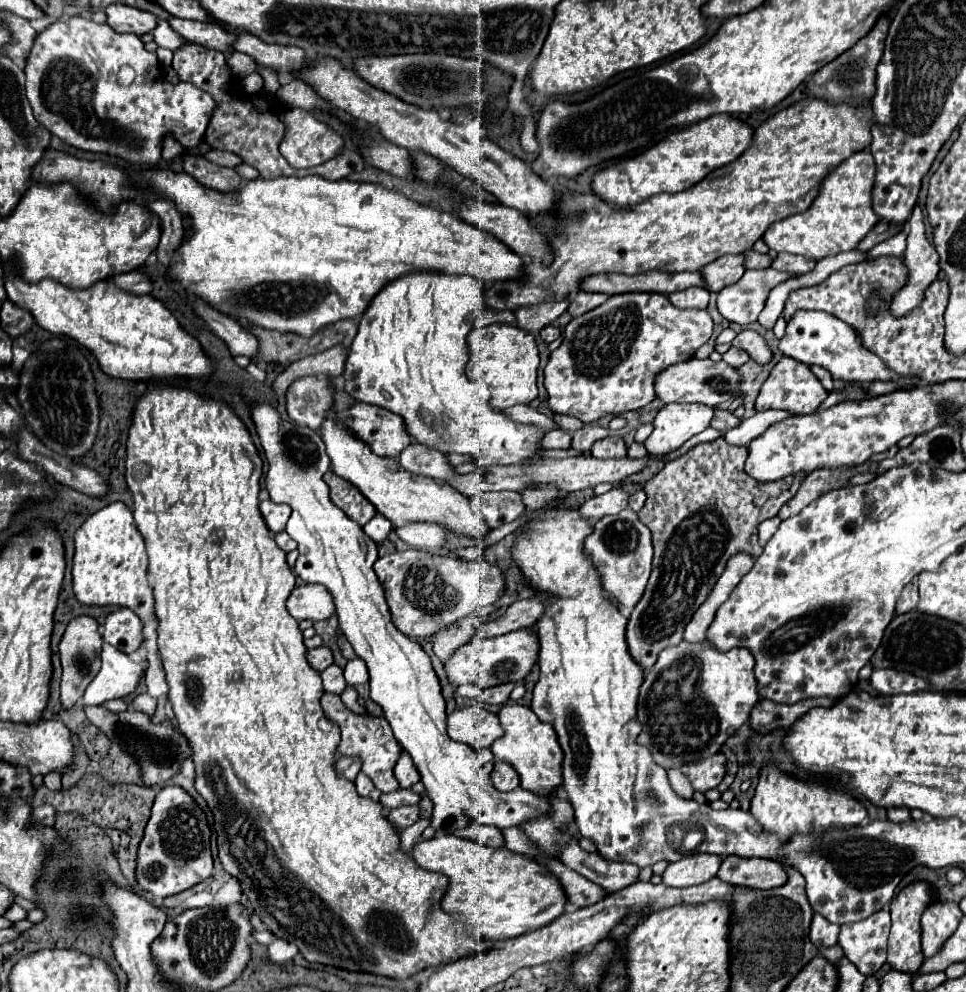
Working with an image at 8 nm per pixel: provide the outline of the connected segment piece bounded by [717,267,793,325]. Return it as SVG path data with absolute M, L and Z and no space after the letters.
M773 267L747 271L741 281L727 285L717 293L717 309L721 317L737 325L755 323L767 301L769 291L789 277L793 275L787 271L777 271Z

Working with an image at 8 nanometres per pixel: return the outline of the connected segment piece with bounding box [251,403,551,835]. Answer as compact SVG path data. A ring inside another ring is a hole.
M251 403L251 417L269 461L265 475L269 499L291 507L285 531L299 545L295 573L305 583L319 583L331 593L339 631L369 669L369 697L381 705L395 739L411 755L425 785L425 793L433 801L431 827L437 835L449 835L473 823L505 829L547 815L551 811L547 799L521 787L509 793L497 791L487 777L479 753L465 743L449 739L445 725L445 699L431 667L431 659L417 641L403 635L391 621L385 591L373 571L377 545L365 535L361 525L351 521L329 499L329 487L323 481L323 475L329 469L329 457L321 437L309 427L283 421L279 411L269 403Z

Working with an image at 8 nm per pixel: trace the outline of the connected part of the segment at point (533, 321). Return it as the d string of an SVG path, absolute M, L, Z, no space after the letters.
M561 299L561 301L541 301L535 305L525 305L515 311L517 327L521 327L529 333L537 333L545 325L555 321L563 311L567 311L569 303L571 303L569 299Z

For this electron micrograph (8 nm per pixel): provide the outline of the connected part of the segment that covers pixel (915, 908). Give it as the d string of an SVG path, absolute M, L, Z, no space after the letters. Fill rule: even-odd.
M919 881L919 883L907 885L891 901L891 933L889 933L889 957L887 957L887 963L897 971L915 975L921 969L923 961L925 961L925 957L921 953L921 925L919 925L919 919L921 919L925 907L931 903L931 895L933 895L931 887L927 883L923 883L923 881Z

